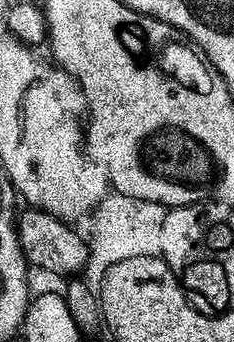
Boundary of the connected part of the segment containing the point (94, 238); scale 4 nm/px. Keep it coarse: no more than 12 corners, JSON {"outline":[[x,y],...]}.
{"outline":[[112,193],[94,215],[90,265],[154,255],[164,205]]}

